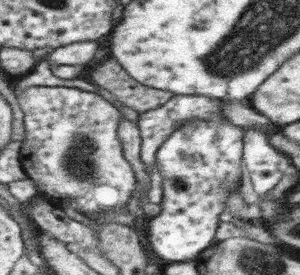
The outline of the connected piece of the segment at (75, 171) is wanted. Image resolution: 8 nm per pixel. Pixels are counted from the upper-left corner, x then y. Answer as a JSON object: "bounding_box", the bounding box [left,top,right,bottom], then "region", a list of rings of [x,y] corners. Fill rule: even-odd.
{"bounding_box":[18,87,138,225],"region":[[[32,87],[19,95],[18,100],[25,112],[21,160],[29,177],[37,181],[40,194],[60,207],[68,205],[88,217],[114,212],[111,221],[131,225],[133,218],[127,205],[138,183],[121,138],[122,111],[102,95],[76,87]]]}

